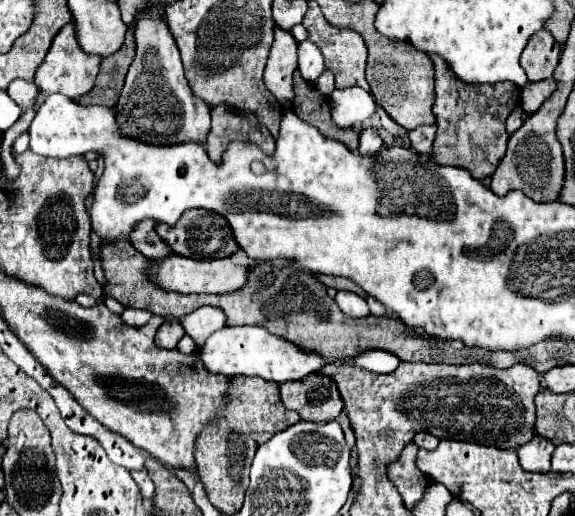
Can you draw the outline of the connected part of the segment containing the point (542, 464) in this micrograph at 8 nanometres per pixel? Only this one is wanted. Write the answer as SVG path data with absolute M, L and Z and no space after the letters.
M534 436L528 444L518 448L520 466L530 472L550 472L550 458L554 452L554 444L542 436Z

